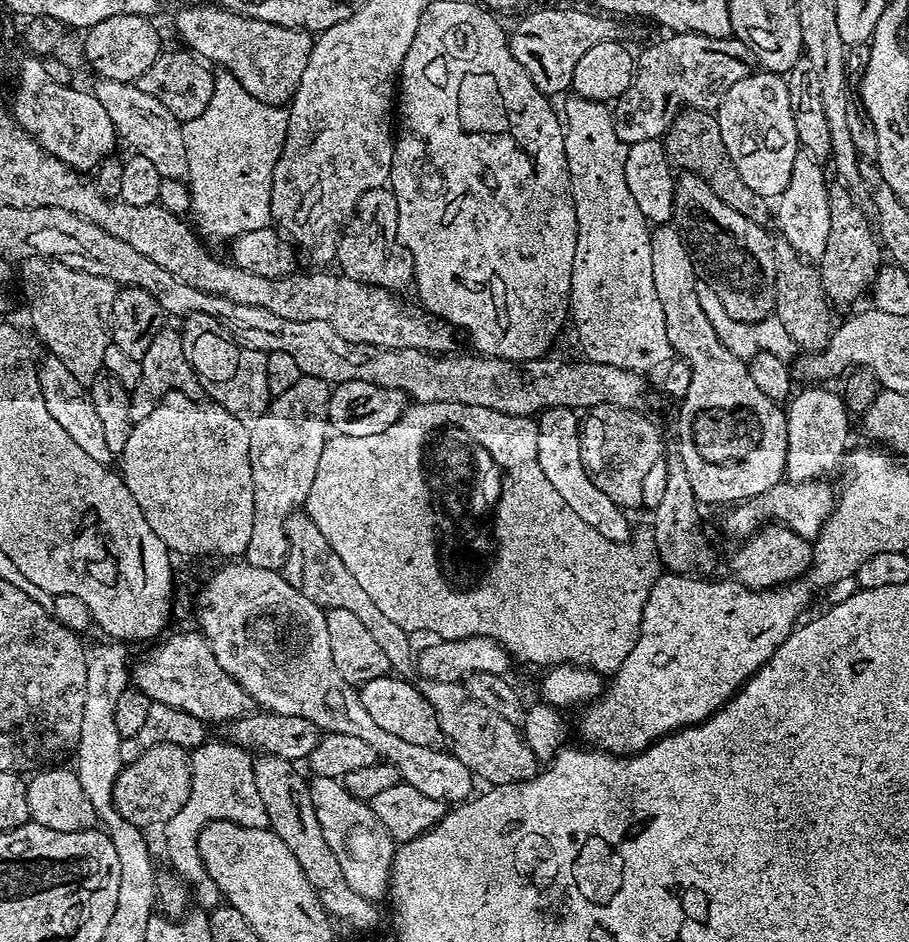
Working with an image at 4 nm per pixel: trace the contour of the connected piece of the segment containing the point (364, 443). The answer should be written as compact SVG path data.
M430 402L429 404L409 403L404 409L402 418L394 422L394 426L389 426L382 434L374 434L370 438L350 438L349 436L333 435L325 440L322 458L318 458L318 474L314 474L314 486L310 490L306 501L306 512L317 524L318 528L326 536L327 542L334 548L338 557L346 564L346 569L354 574L359 585L370 594L371 601L382 610L386 617L396 622L409 634L416 632L433 632L433 637L442 640L461 640L462 638L474 638L475 636L485 636L491 640L497 640L508 649L509 657L525 660L528 664L544 664L543 666L555 666L558 664L576 664L579 668L593 668L595 672L601 674L615 674L622 662L634 650L636 640L642 631L644 623L644 607L646 598L650 598L650 590L654 586L656 579L662 575L662 565L660 555L656 553L656 543L652 541L651 535L644 534L640 541L621 542L602 538L598 530L593 530L591 526L586 526L570 506L566 506L565 500L558 495L558 490L550 486L550 490L540 492L542 496L530 496L530 492L510 492L504 498L504 504L500 506L500 560L496 560L496 568L492 568L491 575L484 580L483 588L476 589L475 592L468 592L467 595L460 596L460 592L448 592L444 588L444 580L440 580L440 572L436 572L436 556L432 556L432 512L428 512L428 492L424 492L425 476L420 476L420 444L424 444L424 432L428 428L436 428L436 424L444 424L451 421L463 425L476 437L476 440L483 441L496 456L504 454L508 446L514 452L520 448L530 448L538 450L538 430L537 421L531 416L511 416L502 414L498 410L486 410L486 406L466 406L462 402Z

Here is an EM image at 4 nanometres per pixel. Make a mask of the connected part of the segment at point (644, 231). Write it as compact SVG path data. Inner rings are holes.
M569 95L562 108L564 129L564 163L568 170L568 188L572 212L576 216L576 241L570 278L570 324L576 327L576 340L580 343L583 359L592 364L605 364L630 368L643 373L673 359L674 353L666 338L666 328L658 294L654 294L654 278L648 254L649 225L642 210L634 206L624 178L626 145L614 134L612 114L607 103L584 100Z

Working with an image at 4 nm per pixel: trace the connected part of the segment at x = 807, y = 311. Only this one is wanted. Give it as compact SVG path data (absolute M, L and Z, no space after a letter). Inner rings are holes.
M781 238L772 241L772 261L774 262L772 278L774 315L781 320L782 325L786 326L786 331L797 349L805 353L820 351L830 335L830 323L828 324L830 306L820 289L817 269L807 259L797 255L787 241Z

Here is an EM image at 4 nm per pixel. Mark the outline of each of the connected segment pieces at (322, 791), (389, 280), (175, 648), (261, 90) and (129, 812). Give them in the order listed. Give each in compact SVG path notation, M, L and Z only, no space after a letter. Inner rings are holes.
M315 775L309 788L326 840L340 860L350 887L370 901L380 901L383 895L385 897L389 893L392 866L398 849L388 827L367 801L354 798L337 777Z
M387 187L371 188L362 198L358 198L354 214L348 217L348 223L342 229L342 235L336 244L335 267L339 275L357 280L363 284L373 284L379 288L397 290L409 283L410 272L407 267L392 268L392 260L384 256L388 252L388 232L396 226L396 199Z
M180 632L160 645L156 652L146 657L140 665L135 665L131 669L131 679L139 691L145 692L151 698L153 704L165 704L171 708L181 708L185 712L188 708L204 708L200 700L220 700L220 680L216 680L217 662L212 643L204 637L203 632Z
M219 6L184 8L176 16L176 32L187 47L209 65L229 72L258 102L284 106L291 101L306 68L313 37L301 28L287 28L270 22L240 16Z
M153 744L132 764L125 763L116 780L115 802L117 810L136 828L147 829L147 824L165 826L181 811L192 796L193 773L189 753L173 744Z

